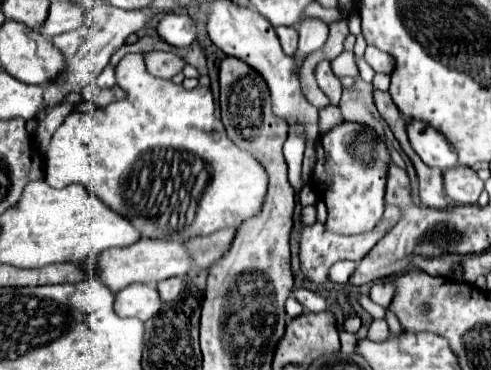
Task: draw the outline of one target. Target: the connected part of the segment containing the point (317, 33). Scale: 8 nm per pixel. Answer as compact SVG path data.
M304 19L304 23L298 23L298 33L300 33L300 45L296 53L296 63L300 65L304 55L310 51L316 51L322 47L328 39L328 25L320 23L320 19Z

